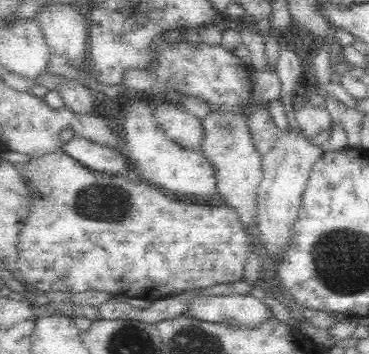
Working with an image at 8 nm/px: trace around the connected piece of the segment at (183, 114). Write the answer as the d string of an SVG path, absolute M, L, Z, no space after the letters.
M168 102L155 103L152 111L154 124L174 143L200 152L202 124L184 108L174 107Z

